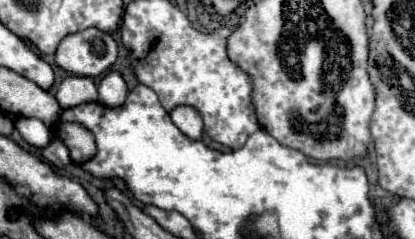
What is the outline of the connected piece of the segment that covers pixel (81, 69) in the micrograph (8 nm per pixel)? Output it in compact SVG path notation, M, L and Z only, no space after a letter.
M96 27L72 33L56 49L56 65L80 77L98 77L106 73L118 57L114 37Z

